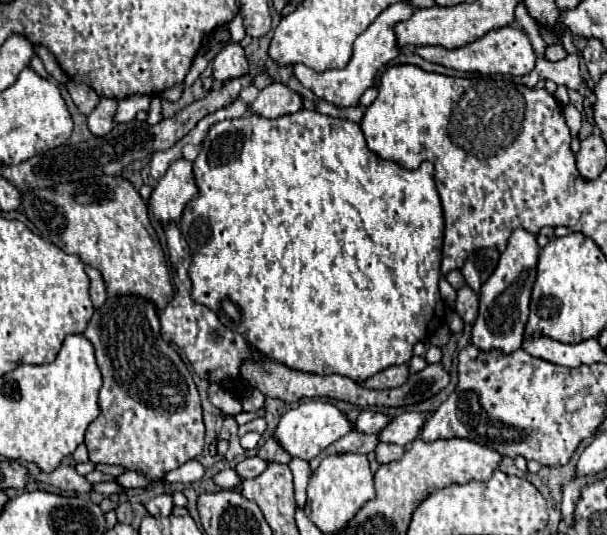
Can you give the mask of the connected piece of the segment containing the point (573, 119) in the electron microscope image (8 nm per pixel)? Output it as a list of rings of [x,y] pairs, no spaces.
[[[567,104],[563,108],[563,114],[565,114],[565,122],[567,122],[569,130],[571,130],[571,136],[577,136],[579,128],[581,128],[581,112],[573,104]]]

